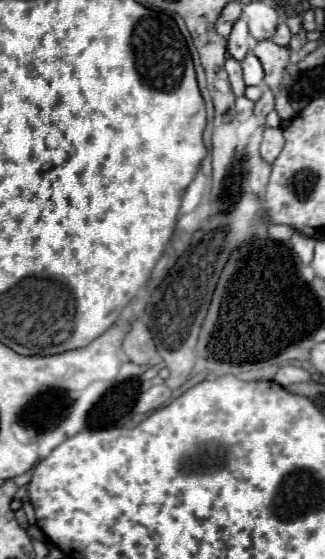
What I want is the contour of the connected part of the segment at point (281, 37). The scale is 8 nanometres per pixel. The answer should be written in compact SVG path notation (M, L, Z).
M279 23L275 35L273 35L273 43L281 45L281 47L287 47L289 45L289 39L291 39L291 33L289 33L289 27L285 23Z

